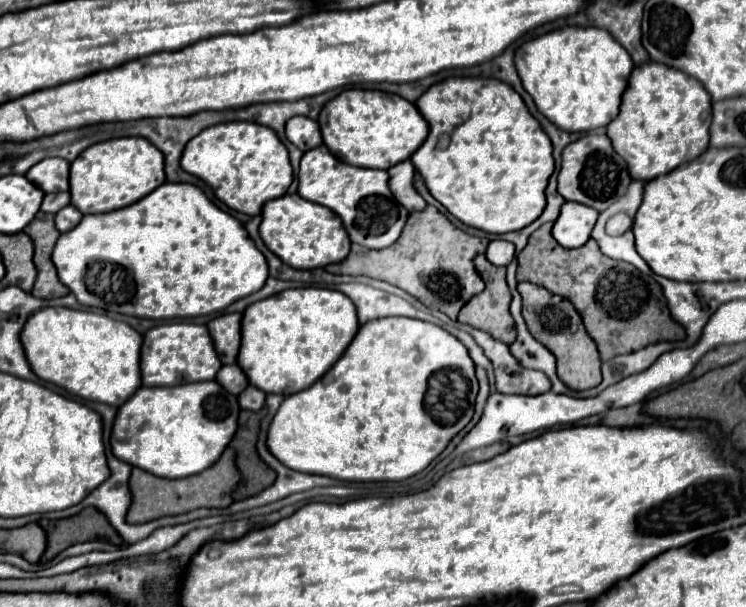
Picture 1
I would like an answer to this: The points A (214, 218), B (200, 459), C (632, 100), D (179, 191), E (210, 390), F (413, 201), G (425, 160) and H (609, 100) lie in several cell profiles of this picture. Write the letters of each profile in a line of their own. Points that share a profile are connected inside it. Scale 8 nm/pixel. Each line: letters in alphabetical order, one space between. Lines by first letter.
A D
B E
C
F
G
H

